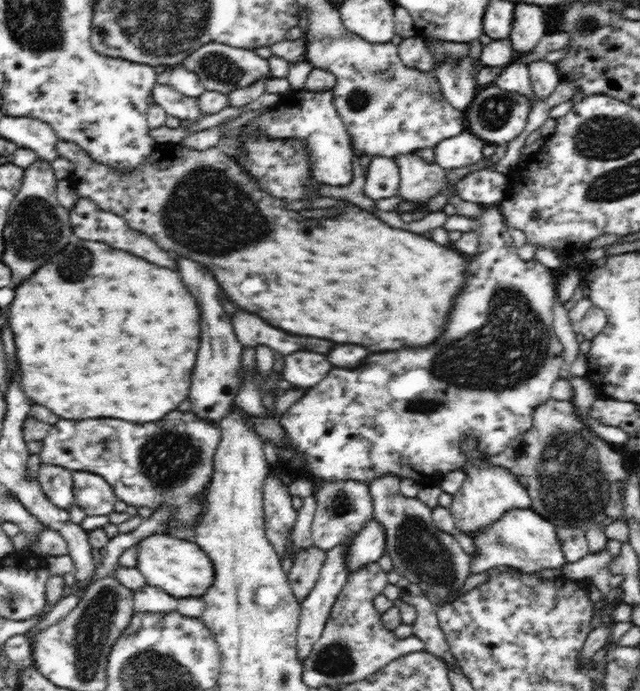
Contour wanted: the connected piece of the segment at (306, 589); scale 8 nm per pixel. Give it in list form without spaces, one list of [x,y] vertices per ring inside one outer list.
[[[314,546],[307,549],[297,549],[287,579],[298,602],[301,603],[316,586],[325,558],[326,551]]]

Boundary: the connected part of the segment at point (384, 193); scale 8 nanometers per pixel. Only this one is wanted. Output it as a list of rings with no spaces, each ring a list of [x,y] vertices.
[[[372,156],[365,181],[364,194],[372,200],[396,196],[399,193],[399,168],[394,159]]]

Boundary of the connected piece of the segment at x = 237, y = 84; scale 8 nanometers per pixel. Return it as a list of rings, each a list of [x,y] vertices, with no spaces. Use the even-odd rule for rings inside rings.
[[[214,42],[207,43],[202,48],[198,48],[196,52],[192,52],[190,56],[186,56],[186,60],[181,64],[184,65],[184,68],[196,73],[200,77],[206,91],[216,91],[222,94],[246,88],[246,86],[254,84],[260,78],[270,78],[272,76],[268,59],[256,55],[253,50],[234,48],[226,44]]]

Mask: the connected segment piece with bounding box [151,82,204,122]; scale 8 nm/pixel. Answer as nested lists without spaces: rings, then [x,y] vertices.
[[[156,82],[151,90],[154,102],[159,104],[169,116],[175,116],[180,120],[197,121],[204,114],[200,112],[197,97],[180,94],[169,85],[161,85]]]

